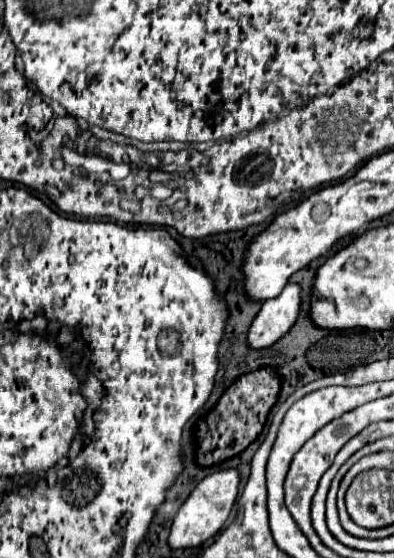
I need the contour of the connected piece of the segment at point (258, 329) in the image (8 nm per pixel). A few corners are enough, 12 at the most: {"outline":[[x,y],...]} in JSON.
{"outline":[[287,283],[279,297],[263,303],[247,345],[265,349],[295,323],[301,287]]}

